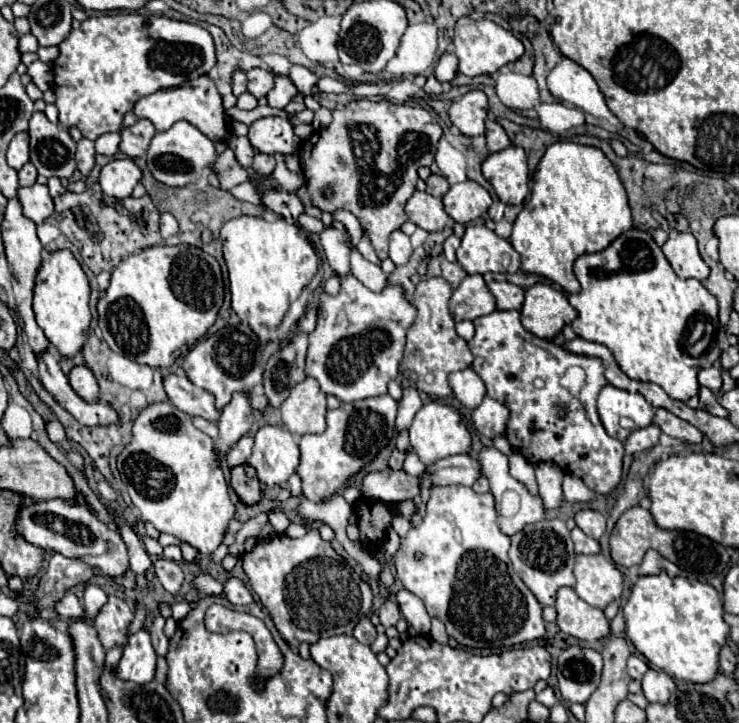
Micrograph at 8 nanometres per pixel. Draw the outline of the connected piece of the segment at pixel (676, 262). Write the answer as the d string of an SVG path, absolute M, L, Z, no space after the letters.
M673 232L661 248L679 278L697 278L699 282L709 278L709 268L699 254L697 238L693 234Z

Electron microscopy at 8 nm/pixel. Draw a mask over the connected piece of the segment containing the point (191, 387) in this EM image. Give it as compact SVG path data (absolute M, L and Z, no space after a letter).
M167 374L163 378L163 386L165 386L167 398L181 412L187 412L189 416L203 416L213 422L219 418L219 412L215 410L215 404L213 404L213 396L209 396L209 392L205 392L203 388L197 388L187 376Z

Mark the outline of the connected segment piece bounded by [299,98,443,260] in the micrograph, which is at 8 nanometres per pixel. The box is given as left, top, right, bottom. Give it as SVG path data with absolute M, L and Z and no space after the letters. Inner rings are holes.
M359 98L331 114L331 124L313 132L299 152L309 194L323 212L337 208L353 212L369 234L379 260L385 260L389 234L407 220L403 208L415 192L417 170L433 164L443 130L425 108L391 104L387 100L371 102ZM325 188L331 188L331 198L325 198Z

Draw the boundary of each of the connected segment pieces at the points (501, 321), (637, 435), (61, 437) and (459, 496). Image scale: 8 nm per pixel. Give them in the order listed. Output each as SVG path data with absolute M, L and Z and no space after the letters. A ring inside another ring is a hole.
M495 310L473 324L475 336L467 342L473 354L471 368L485 382L487 396L509 408L505 440L511 448L531 464L555 462L565 474L581 478L597 494L611 494L623 478L623 444L605 432L597 416L597 396L607 384L601 360L565 352L557 344L533 336L523 328L517 310ZM571 366L581 366L587 374L579 396L571 396L559 384Z
M651 424L647 428L637 428L625 440L625 452L633 456L637 452L649 450L649 448L653 448L659 442L659 436L661 436L661 428L657 424Z
M51 420L51 422L47 424L47 430L49 430L49 438L51 438L53 442L65 442L65 440L69 440L67 434L65 434L65 428L61 426L59 420Z
M433 486L431 498L425 504L423 524L411 528L407 536L401 538L401 546L393 560L397 568L397 582L425 602L429 616L437 616L445 624L447 634L459 646L483 650L487 644L493 648L511 648L545 636L541 604L515 574L507 552L509 536L505 536L497 524L491 492L479 494L469 486ZM417 554L421 554L419 560L415 558Z

